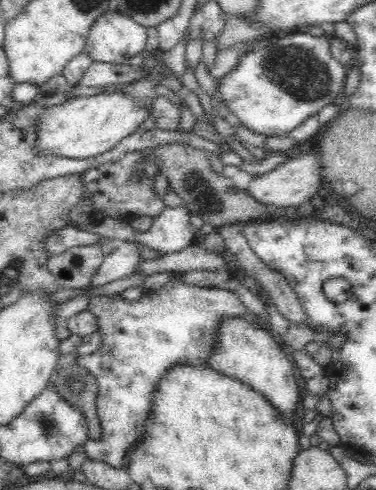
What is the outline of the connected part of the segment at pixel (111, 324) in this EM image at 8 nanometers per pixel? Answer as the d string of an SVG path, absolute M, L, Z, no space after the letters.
M182 274L168 281L161 289L144 290L136 300L126 300L121 293L99 295L88 299L86 310L96 316L101 343L98 350L76 357L74 363L94 376L97 383L95 398L97 415L102 422L102 435L99 440L90 440L83 445L86 457L90 460L104 462L112 467L120 468L122 459L128 451L134 449L136 437L142 431L143 422L148 422L150 408L148 401L156 391L162 375L176 363L198 365L207 361L212 353L212 345L218 335L218 321L222 317L249 317L246 306L238 300L238 296L228 289L218 287L199 287L182 281Z

